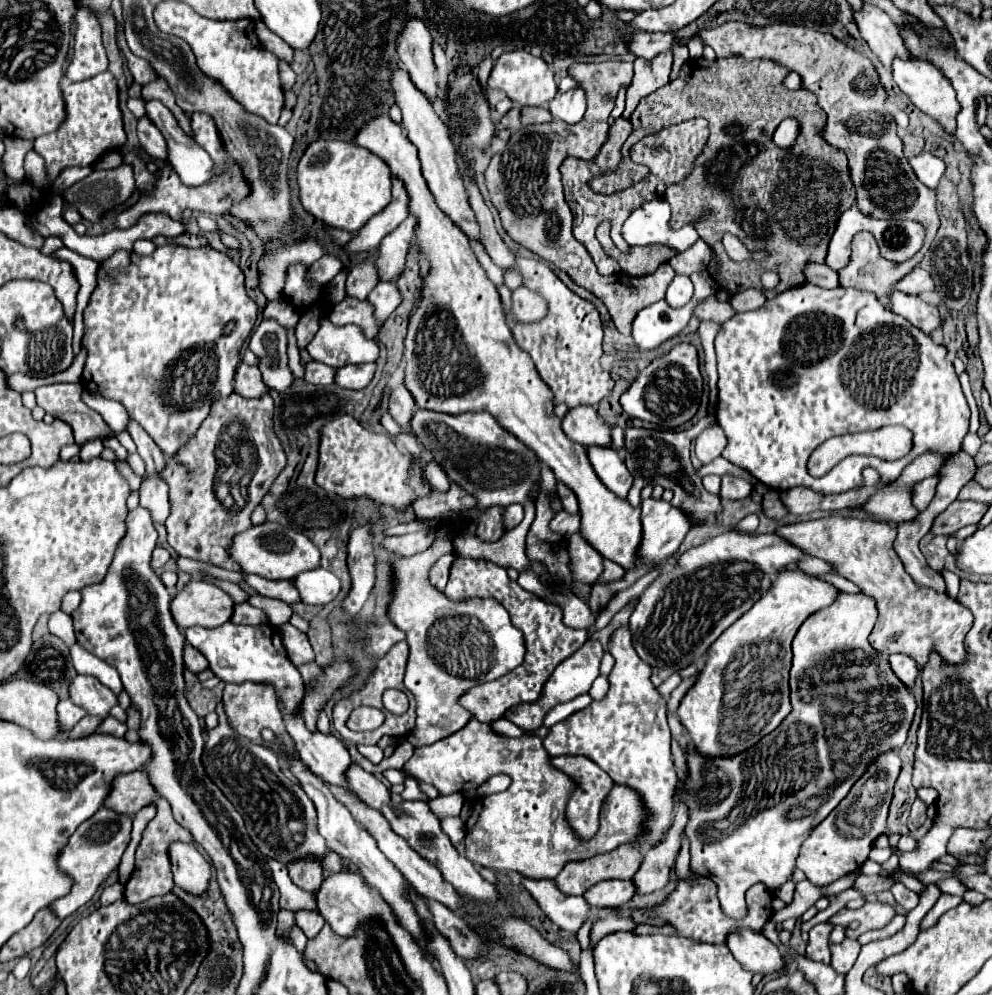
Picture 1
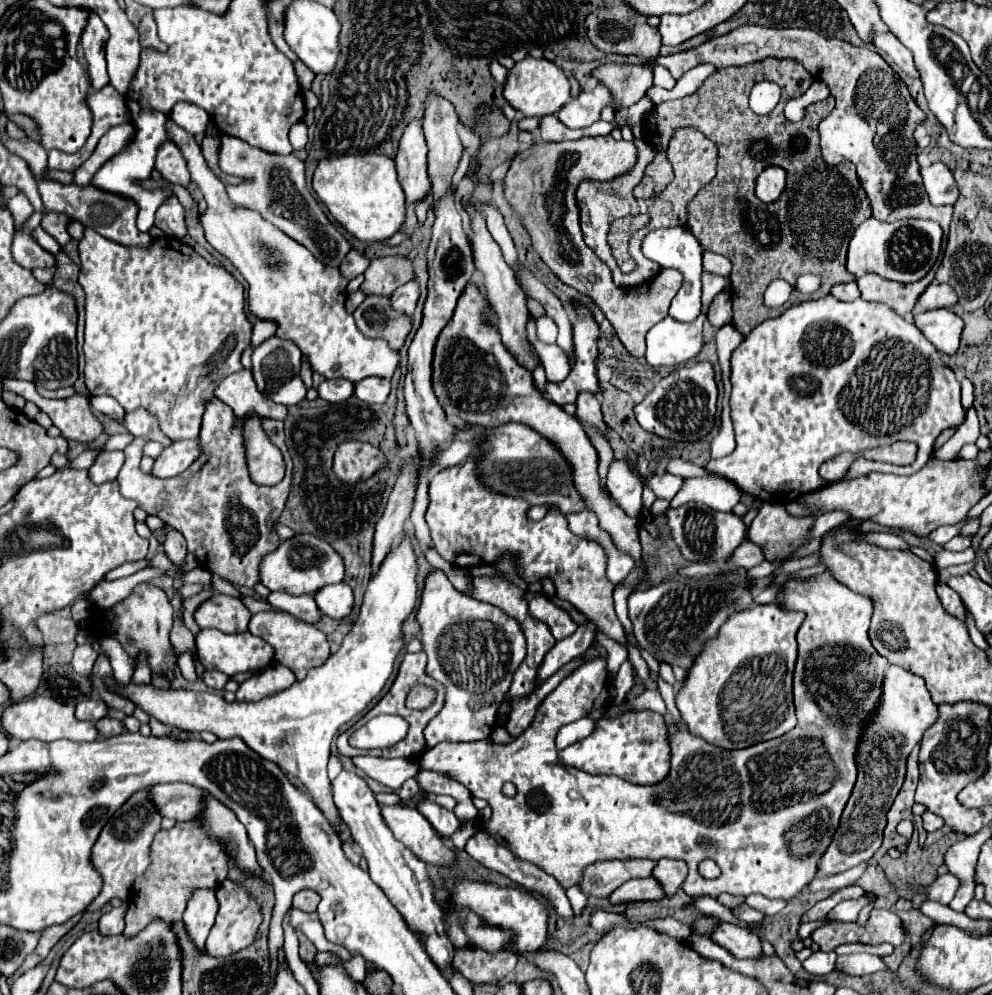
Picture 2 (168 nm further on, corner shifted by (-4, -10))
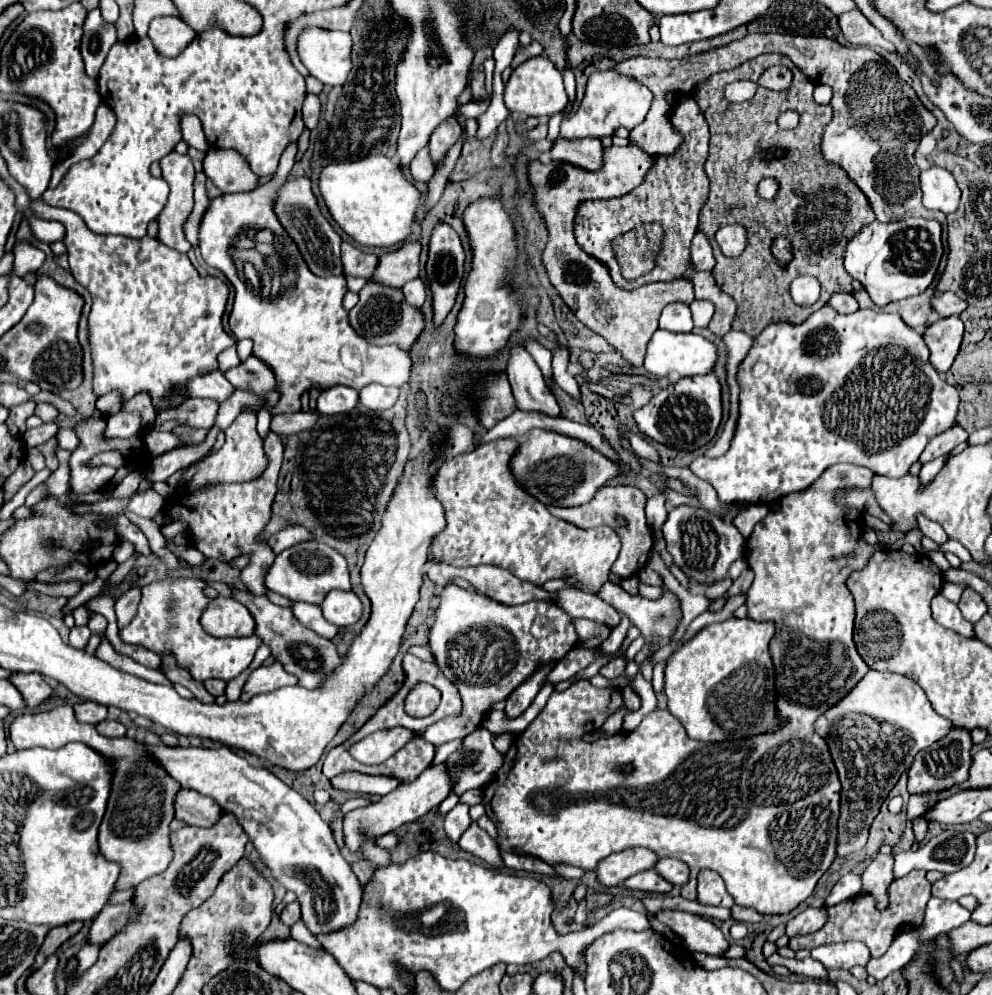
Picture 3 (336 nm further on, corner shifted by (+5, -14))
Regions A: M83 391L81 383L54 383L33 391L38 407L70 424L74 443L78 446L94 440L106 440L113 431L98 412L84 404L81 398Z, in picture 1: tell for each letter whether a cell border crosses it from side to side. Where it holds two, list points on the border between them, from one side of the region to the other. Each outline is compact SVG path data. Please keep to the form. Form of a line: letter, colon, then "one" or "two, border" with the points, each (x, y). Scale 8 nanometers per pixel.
A: one

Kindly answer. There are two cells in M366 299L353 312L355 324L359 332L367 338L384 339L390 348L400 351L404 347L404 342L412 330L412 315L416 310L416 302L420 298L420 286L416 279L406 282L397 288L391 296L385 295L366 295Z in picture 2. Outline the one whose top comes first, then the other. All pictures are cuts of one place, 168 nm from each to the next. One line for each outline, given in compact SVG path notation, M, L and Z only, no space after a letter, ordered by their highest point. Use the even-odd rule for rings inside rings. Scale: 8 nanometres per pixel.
M416 279L406 282L403 286L397 288L391 296L393 307L399 311L405 311L405 314L413 315L416 310L416 302L420 298L420 286Z
M366 295L366 299L353 312L355 324L359 332L367 338L384 339L390 348L400 351L404 347L404 342L412 330L412 315L405 314L405 311L394 309L390 296L385 295Z

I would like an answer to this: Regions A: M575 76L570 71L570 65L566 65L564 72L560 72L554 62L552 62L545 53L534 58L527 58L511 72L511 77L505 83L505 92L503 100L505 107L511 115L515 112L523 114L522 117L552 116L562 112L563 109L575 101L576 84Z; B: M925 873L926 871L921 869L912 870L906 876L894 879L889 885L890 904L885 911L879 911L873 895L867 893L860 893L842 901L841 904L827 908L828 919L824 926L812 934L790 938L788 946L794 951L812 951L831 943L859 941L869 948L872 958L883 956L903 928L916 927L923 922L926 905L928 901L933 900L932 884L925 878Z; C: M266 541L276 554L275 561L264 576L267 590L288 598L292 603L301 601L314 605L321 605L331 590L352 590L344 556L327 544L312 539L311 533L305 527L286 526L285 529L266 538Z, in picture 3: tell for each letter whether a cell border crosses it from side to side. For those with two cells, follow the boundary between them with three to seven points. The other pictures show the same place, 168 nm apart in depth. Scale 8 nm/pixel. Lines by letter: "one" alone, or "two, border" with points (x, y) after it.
A: two, border (562, 73), (563, 86), (569, 105)
B: one
C: two, border (311, 539), (300, 541), (283, 549), (276, 555)

